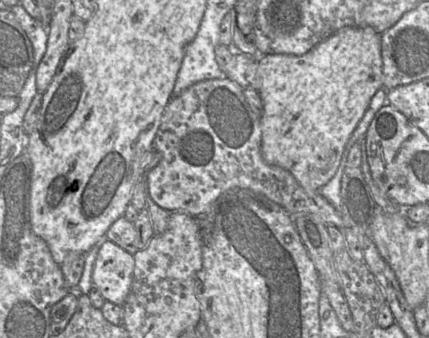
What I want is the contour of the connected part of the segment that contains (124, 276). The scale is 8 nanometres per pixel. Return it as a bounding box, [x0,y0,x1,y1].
[93,240,134,306]

